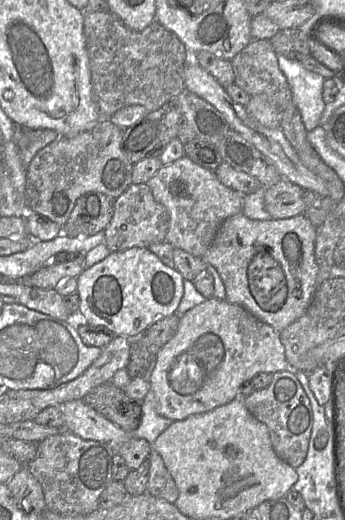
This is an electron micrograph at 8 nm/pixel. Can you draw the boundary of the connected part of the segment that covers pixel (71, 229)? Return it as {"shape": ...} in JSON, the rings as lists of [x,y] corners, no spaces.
{"shape":[[[88,192],[82,195],[62,226],[63,235],[95,235],[110,224],[114,215],[115,199],[101,192]]]}

